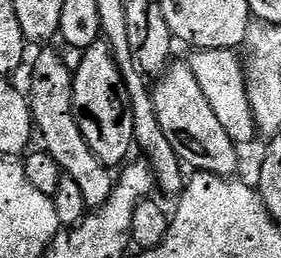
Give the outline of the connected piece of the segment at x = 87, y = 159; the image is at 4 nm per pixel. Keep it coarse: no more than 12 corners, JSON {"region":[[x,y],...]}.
{"region":[[51,47],[33,68],[31,120],[88,210],[116,178],[73,119],[72,66]]}

